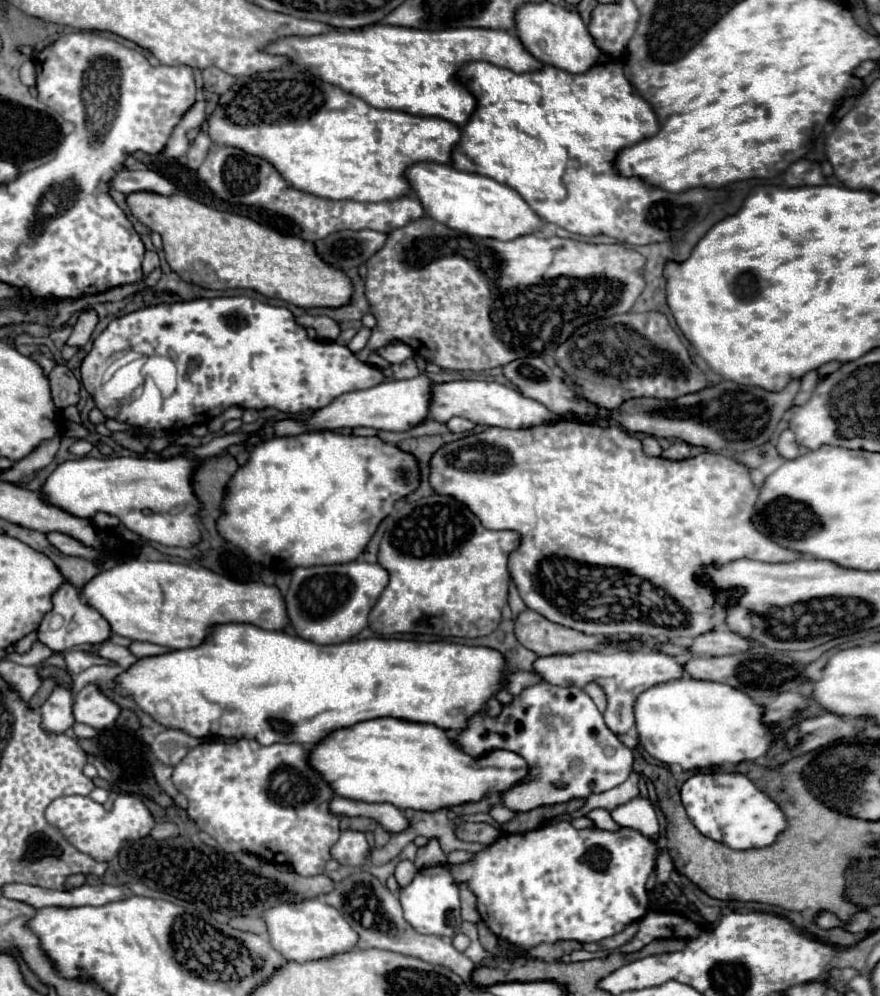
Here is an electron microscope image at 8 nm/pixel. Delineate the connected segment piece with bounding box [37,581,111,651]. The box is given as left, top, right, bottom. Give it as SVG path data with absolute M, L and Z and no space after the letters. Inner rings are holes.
M63 581L55 589L51 603L53 603L53 609L45 613L45 617L37 629L37 637L39 637L39 641L49 645L53 651L69 651L83 643L101 643L101 639L109 639L109 635L111 635L109 623L105 623L105 619L101 619L101 615L97 615L97 611L93 611L89 605L81 603L81 597L77 595L77 587L73 587L69 581ZM55 617L63 619L59 629L51 629L51 619L55 619Z

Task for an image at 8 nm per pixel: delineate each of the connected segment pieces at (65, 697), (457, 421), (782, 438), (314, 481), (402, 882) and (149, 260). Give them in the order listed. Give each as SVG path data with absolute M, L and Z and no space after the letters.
M55 687L41 705L41 729L49 735L61 735L73 727L73 695L69 689Z
M453 417L453 419L449 419L447 427L453 433L467 433L467 431L473 431L475 429L475 423L471 423L467 419L461 419L461 417Z
M785 429L781 435L779 435L779 441L777 441L777 451L781 457L785 459L795 459L799 455L799 445L795 441L795 435L791 429Z
M301 433L295 437L273 437L257 443L249 461L241 465L227 483L217 533L227 543L239 547L249 559L281 571L293 567L311 567L321 563L355 561L377 525L391 513L399 497L413 493L419 485L415 457L403 453L395 445L383 443L379 437L353 437L333 433Z
M401 861L401 863L397 865L397 869L395 869L395 879L397 879L399 887L409 885L409 883L413 881L415 873L417 873L417 869L415 869L415 865L413 865L411 861Z
M147 251L147 253L145 253L145 259L143 259L143 281L147 279L147 275L149 275L155 267L159 267L159 257L157 257L155 251Z

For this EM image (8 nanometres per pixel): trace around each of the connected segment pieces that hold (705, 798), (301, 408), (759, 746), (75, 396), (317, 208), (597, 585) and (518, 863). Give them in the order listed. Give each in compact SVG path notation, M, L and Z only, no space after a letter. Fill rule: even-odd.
M699 773L681 787L683 807L693 825L707 837L733 849L767 847L787 827L781 807L741 773Z
M251 297L195 299L137 309L113 319L93 341L91 351L81 363L81 383L95 399L97 409L107 419L147 429L135 431L135 437L149 437L151 431L207 425L229 407L257 411L273 407L289 415L319 411L343 393L375 387L383 383L383 379L379 367L359 361L347 345L309 339L305 327L297 325L287 307L269 305ZM127 351L167 355L169 379L166 379L166 389L171 389L171 373L175 373L175 393L169 399L163 399L159 389L151 383L147 385L151 391L151 399L147 401L153 403L141 403L137 399L127 405L117 403L127 393L121 393L111 383L103 385L103 373Z
M687 675L679 679L671 679L659 685L645 689L633 705L635 711L635 727L639 735L641 747L657 761L665 765L681 765L683 769L701 769L705 765L723 765L723 763L739 763L739 761L755 761L767 753L773 745L777 731L767 729L761 723L761 711L757 711L757 703L743 695L741 691L733 691L733 687L725 687L723 683L699 681Z
M55 365L53 371L47 375L51 397L57 409L65 409L69 405L77 405L79 401L79 381L65 365Z
M211 145L207 159L197 169L197 177L211 189L215 197L219 197L229 207L257 207L267 209L271 213L289 217L303 229L303 237L307 241L323 239L331 233L345 231L345 229L371 229L389 233L405 223L419 219L423 215L423 207L415 197L399 197L395 201L381 201L381 203L359 203L359 201L331 201L321 199L299 189L293 189L285 183L285 179L269 165L267 161L245 155L245 151L237 151L231 147L217 147Z
M559 421L555 425L537 425L529 429L501 429L501 427L489 427L483 433L467 435L463 439L445 443L439 447L431 461L429 461L429 485L437 495L447 495L459 503L463 503L485 529L507 529L517 531L521 535L519 547L515 553L509 553L507 569L511 573L511 579L525 601L525 605L545 619L571 627L575 631L581 631L585 635L651 635L659 639L669 641L681 641L691 639L693 635L703 635L705 631L711 631L713 627L723 627L721 623L721 595L717 591L711 591L707 585L701 585L695 581L697 573L707 565L725 565L735 559L755 559L765 563L781 563L781 561L793 561L799 559L795 551L785 551L785 547L777 547L771 539L761 535L753 523L753 503L757 501L757 487L749 479L749 469L741 463L737 463L731 457L719 455L719 453L701 453L691 459L683 461L671 461L665 457L647 457L641 449L641 441L629 435L627 431L621 431L617 425L599 427L595 423L579 423L579 421ZM597 567L601 569L621 569L625 571L619 581L613 575L597 575Z
M561 821L523 835L503 835L475 857L461 865L449 865L453 881L465 883L477 899L477 911L485 925L511 943L517 951L529 951L541 943L557 943L561 939L577 939L579 943L595 943L621 933L633 921L639 921L649 907L645 889L647 877L655 869L659 845L643 837L639 831L623 827L619 831L575 829Z

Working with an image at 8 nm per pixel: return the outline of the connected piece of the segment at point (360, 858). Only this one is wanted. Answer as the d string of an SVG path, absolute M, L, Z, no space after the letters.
M343 831L339 841L331 847L331 857L341 865L361 867L369 857L369 845L363 833L359 831Z

